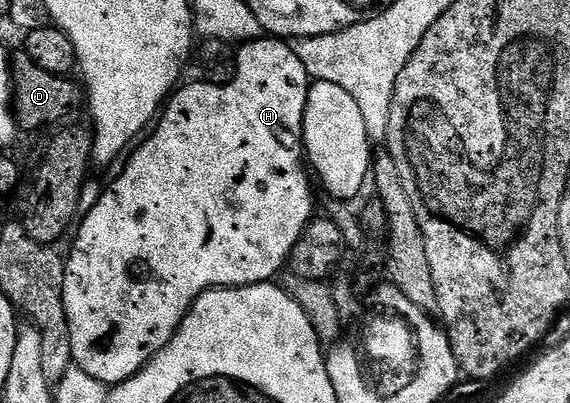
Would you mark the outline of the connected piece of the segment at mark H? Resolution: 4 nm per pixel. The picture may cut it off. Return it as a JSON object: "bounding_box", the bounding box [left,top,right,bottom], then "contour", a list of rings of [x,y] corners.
{"bounding_box":[64,38,315,386],"contour":[[[282,38],[252,40],[249,44],[241,45],[236,55],[238,70],[229,84],[201,82],[202,84],[196,85],[195,88],[179,87],[169,97],[156,127],[129,153],[131,156],[126,169],[111,182],[110,189],[91,206],[90,213],[81,217],[82,225],[81,220],[77,225],[78,237],[74,240],[74,249],[71,250],[70,256],[68,252],[65,257],[64,278],[66,321],[70,331],[73,363],[107,386],[131,380],[174,337],[175,330],[182,325],[182,319],[190,313],[196,298],[200,298],[204,292],[210,291],[211,288],[246,288],[249,284],[273,281],[287,267],[290,252],[315,215],[314,192],[310,189],[312,176],[304,159],[302,142],[302,115],[312,83],[310,75],[304,70],[304,62],[296,58],[289,43]]]}

